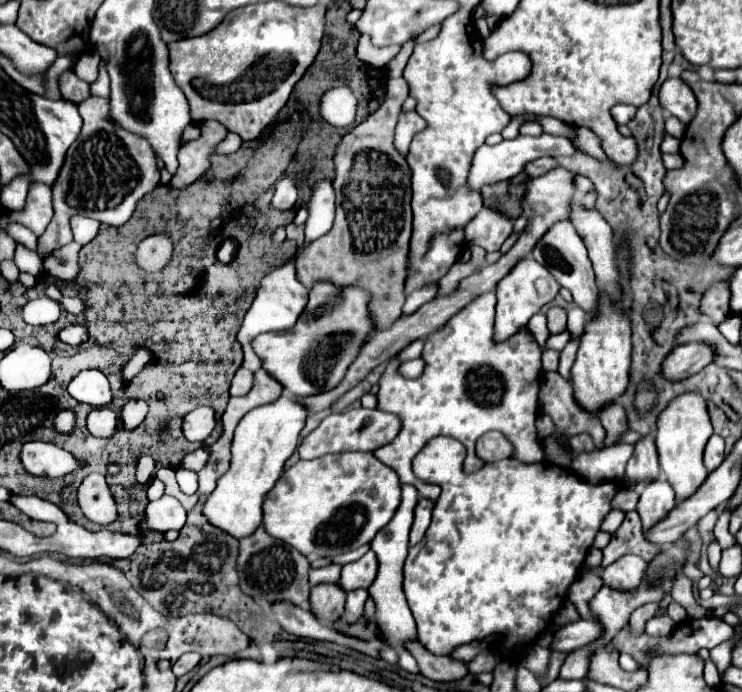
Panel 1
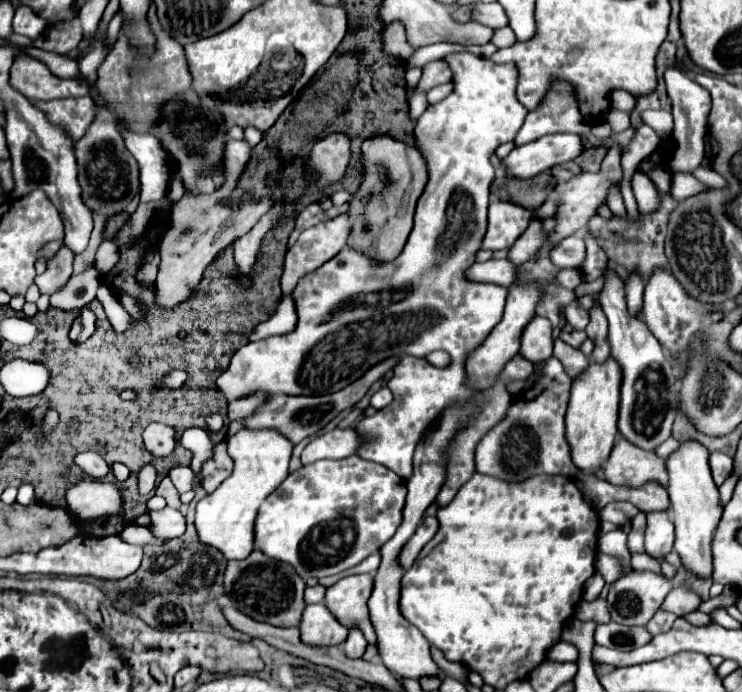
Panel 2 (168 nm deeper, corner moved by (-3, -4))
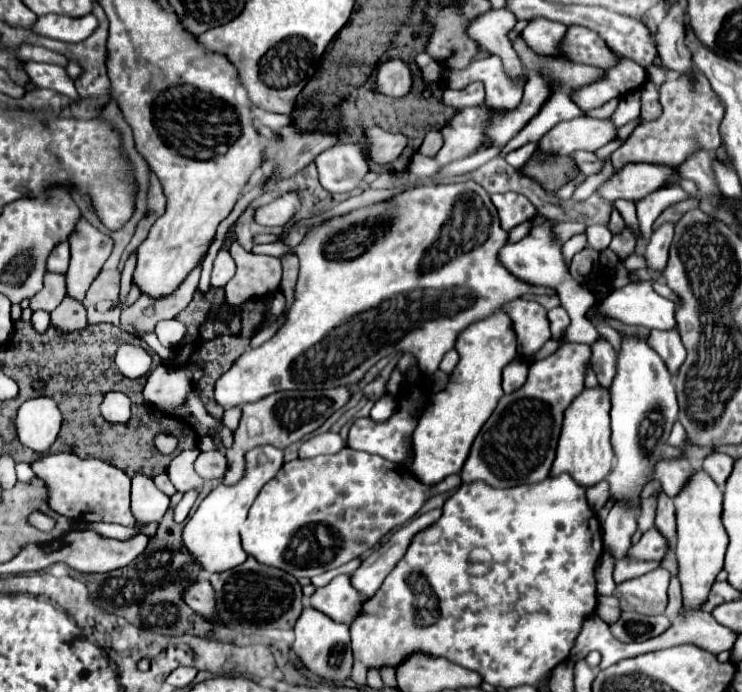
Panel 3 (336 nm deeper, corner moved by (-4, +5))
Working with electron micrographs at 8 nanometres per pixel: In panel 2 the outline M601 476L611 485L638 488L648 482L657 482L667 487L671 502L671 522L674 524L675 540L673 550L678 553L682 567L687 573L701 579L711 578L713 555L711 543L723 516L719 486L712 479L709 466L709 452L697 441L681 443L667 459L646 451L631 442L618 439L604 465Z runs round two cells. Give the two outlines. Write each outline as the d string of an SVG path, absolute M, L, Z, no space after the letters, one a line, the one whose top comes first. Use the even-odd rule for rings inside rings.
M620 439L614 443L614 449L604 465L601 476L611 485L629 488L638 488L648 482L657 482L667 487L667 483L669 483L666 459L656 455L656 451L642 450L642 448L632 445L631 442Z
M697 441L681 443L677 450L666 459L667 492L671 502L671 522L674 524L675 540L673 550L678 553L682 567L687 573L701 579L711 578L713 555L711 543L723 516L719 486L712 479L709 466L709 452Z

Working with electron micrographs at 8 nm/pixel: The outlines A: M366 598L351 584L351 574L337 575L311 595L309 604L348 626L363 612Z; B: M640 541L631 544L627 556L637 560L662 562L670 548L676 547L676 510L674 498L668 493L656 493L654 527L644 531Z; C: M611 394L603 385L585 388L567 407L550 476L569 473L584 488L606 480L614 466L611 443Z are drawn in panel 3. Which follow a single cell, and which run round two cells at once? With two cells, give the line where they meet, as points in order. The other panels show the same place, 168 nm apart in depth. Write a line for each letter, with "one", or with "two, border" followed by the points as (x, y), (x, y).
A: one
B: two, border (654, 527), (667, 539), (670, 547)
C: one

